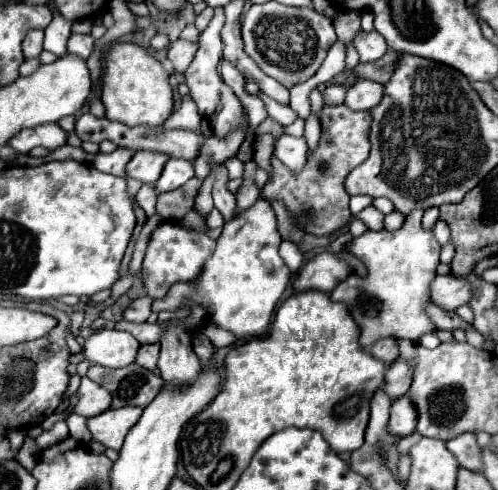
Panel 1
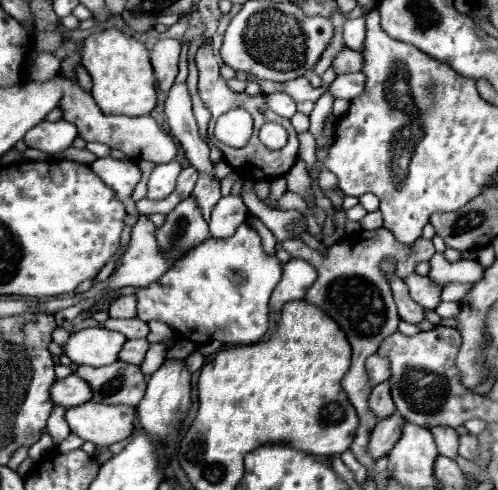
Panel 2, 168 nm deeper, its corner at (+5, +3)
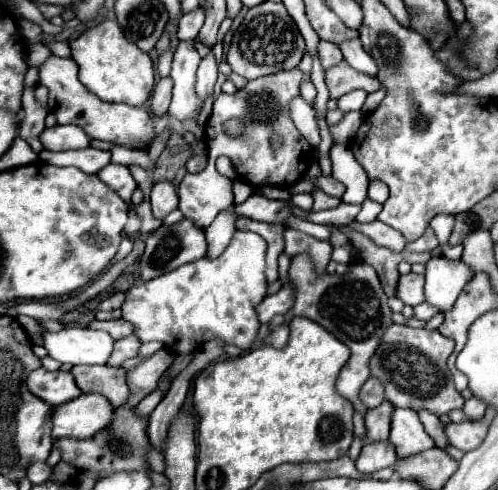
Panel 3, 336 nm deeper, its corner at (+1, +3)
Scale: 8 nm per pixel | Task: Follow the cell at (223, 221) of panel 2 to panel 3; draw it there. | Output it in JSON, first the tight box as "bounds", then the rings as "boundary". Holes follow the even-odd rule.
{"bounds":[204,207,238,259],"boundary":[[[230,207],[230,209],[220,211],[220,215],[216,215],[212,225],[204,229],[206,239],[208,239],[208,257],[214,259],[228,247],[228,243],[232,241],[232,235],[236,233],[236,219],[238,215]]]}

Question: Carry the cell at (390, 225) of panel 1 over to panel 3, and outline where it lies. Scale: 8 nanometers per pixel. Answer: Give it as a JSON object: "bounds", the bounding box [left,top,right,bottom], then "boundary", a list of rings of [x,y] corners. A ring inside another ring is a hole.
{"bounds":[356,199,382,223],"boundary":[[[366,199],[366,201],[362,203],[362,211],[358,213],[356,221],[358,221],[358,223],[372,223],[372,221],[376,221],[376,217],[378,217],[380,211],[382,211],[382,205]]]}

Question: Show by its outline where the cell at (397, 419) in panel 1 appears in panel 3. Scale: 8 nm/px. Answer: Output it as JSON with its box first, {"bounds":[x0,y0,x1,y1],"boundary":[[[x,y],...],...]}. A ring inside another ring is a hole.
{"bounds":[356,443,396,473],"boundary":[[[366,443],[360,451],[356,467],[360,473],[376,473],[396,463],[396,451],[392,443]]]}

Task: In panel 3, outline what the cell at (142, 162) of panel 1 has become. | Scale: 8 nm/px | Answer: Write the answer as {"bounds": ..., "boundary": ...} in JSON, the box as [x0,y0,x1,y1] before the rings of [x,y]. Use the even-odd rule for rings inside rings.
{"bounds":[96,163,138,203],"boundary":[[[110,163],[106,165],[102,171],[96,173],[108,187],[112,187],[126,203],[130,203],[130,197],[132,197],[132,191],[138,187],[138,183],[132,179],[130,171],[126,165],[116,165],[116,163]]]}

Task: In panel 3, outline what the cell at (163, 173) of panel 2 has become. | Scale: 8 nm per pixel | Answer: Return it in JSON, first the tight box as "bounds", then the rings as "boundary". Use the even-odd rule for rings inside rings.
{"bounds":[150,181,178,219],"boundary":[[[158,181],[150,191],[150,205],[152,205],[154,217],[158,217],[158,219],[164,219],[170,211],[174,211],[178,207],[174,183],[172,181]]]}

